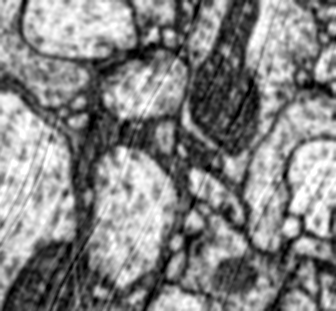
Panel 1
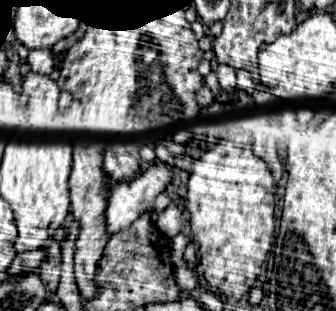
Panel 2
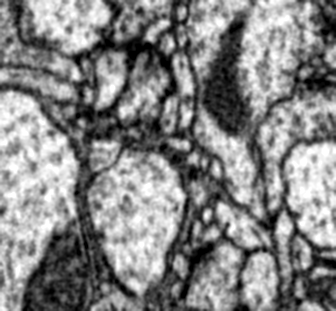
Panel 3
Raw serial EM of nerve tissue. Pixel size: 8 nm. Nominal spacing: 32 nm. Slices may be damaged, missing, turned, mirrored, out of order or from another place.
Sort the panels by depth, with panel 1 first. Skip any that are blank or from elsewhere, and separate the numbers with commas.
1, 2, 3

